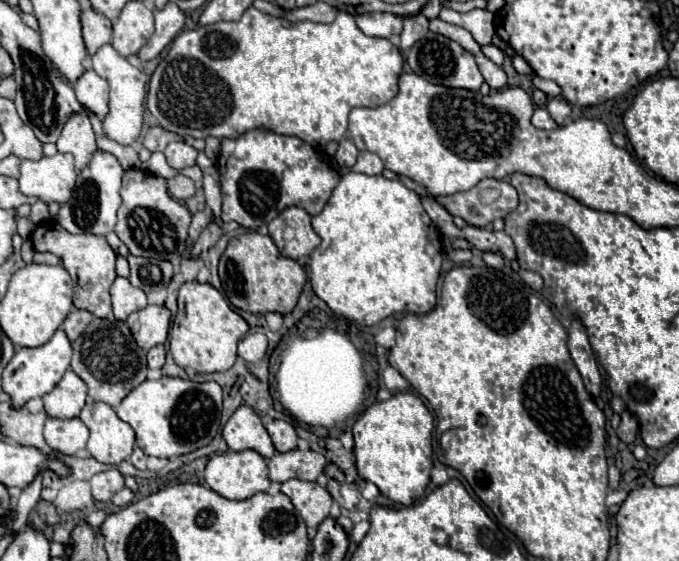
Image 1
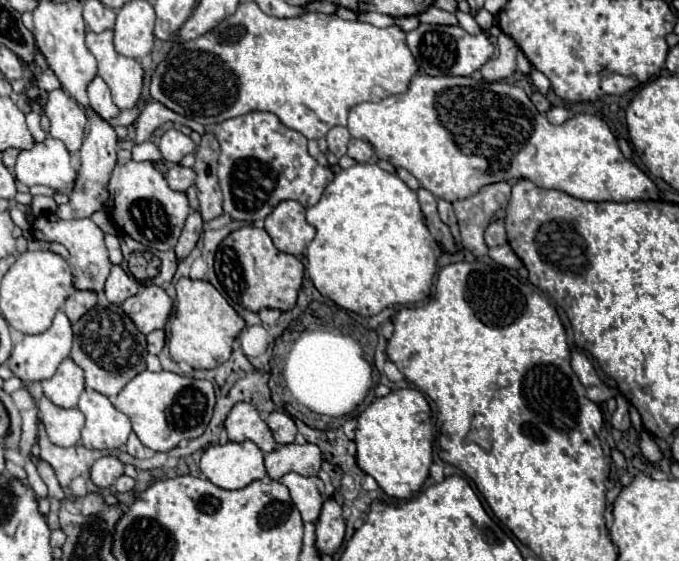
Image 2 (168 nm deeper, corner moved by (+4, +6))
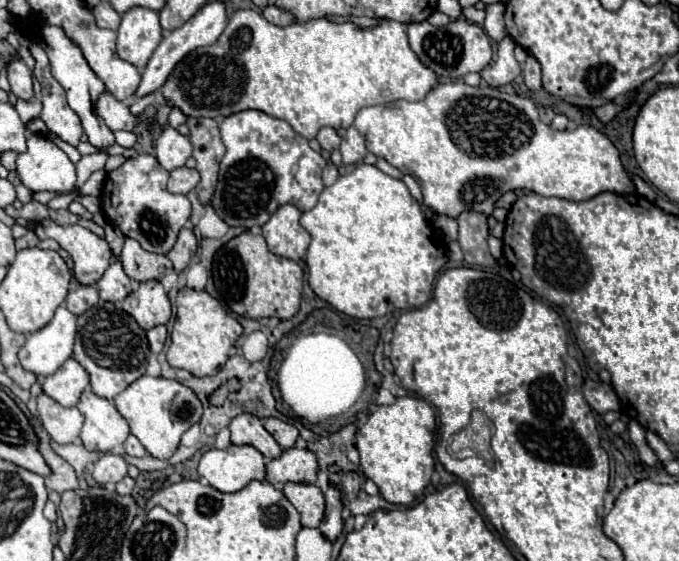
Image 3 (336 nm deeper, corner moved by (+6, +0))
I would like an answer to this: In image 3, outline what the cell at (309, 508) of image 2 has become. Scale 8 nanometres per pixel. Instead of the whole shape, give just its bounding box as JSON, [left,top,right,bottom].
[284,484,324,528]

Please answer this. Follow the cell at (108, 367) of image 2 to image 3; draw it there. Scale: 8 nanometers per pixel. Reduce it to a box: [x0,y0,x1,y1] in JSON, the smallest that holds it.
[74,300,150,400]

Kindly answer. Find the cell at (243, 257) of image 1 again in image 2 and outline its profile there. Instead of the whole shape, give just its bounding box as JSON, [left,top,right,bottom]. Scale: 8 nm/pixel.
[214,226,304,312]

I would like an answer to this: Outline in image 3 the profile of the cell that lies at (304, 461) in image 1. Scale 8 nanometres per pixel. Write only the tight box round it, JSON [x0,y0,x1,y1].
[266,448,318,484]

